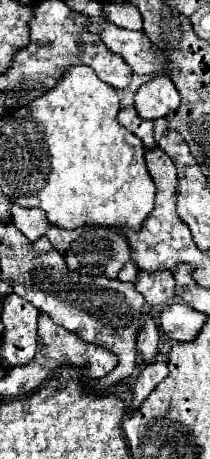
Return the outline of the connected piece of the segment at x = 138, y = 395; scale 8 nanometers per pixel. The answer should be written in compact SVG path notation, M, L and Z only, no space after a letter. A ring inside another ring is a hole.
M157 354L157 358L151 364L147 364L137 378L133 392L133 408L139 408L143 400L149 396L149 392L165 378L167 378L167 360L161 354Z

